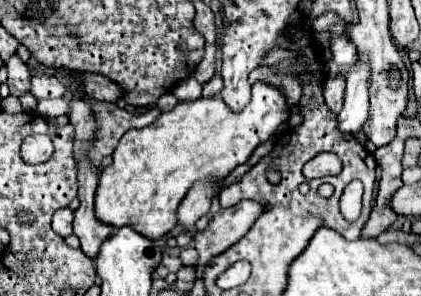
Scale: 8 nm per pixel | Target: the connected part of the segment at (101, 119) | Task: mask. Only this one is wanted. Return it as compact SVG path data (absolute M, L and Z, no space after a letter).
M93 103L93 113L97 113L97 145L93 145L89 157L93 157L93 169L97 169L97 173L101 171L101 159L113 153L125 131L147 127L161 115L157 107L149 109L145 115L137 115L119 109L115 103Z

